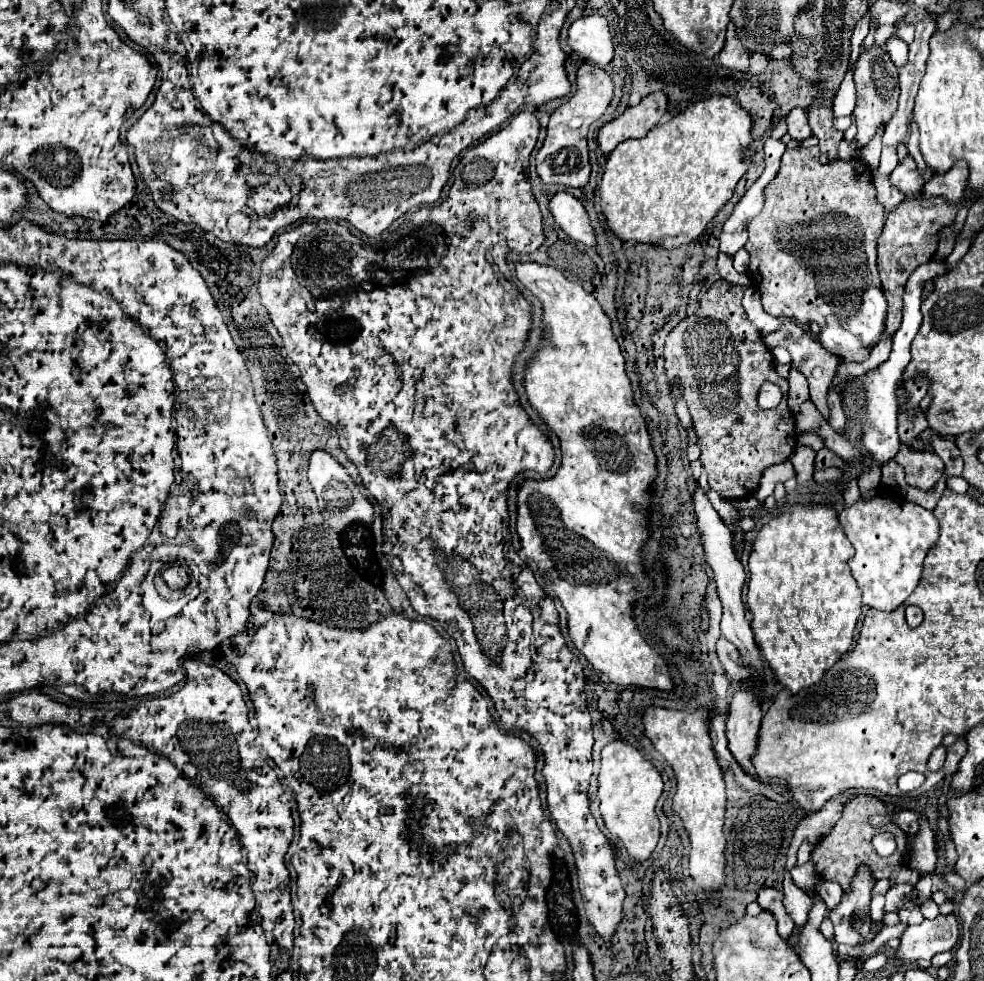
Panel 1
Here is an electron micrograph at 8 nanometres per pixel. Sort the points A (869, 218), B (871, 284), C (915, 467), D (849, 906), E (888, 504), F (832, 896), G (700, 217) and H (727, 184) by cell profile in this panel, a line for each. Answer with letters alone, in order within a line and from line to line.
A B
C
D
E
F
G H

